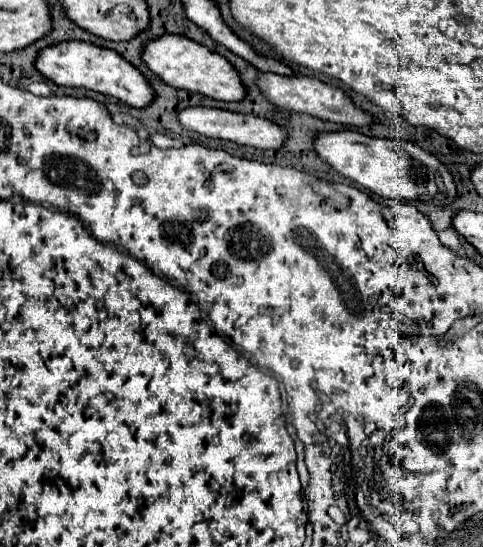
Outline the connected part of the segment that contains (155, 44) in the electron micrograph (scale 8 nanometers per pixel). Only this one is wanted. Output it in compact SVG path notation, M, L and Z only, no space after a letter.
M161 36L157 40L151 40L145 48L143 62L173 88L201 92L209 98L225 100L225 102L241 102L247 96L245 86L241 82L241 74L231 66L231 62L227 58L223 58L221 54L211 52L209 48L197 44L189 38Z

